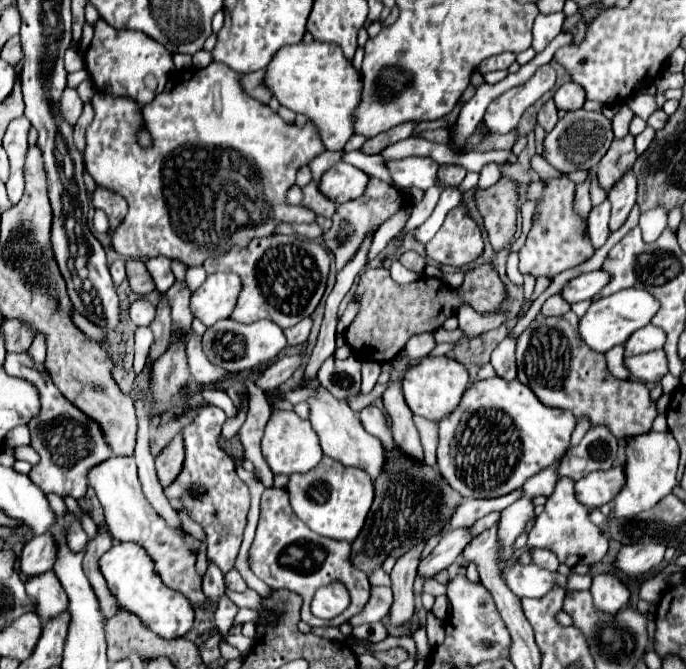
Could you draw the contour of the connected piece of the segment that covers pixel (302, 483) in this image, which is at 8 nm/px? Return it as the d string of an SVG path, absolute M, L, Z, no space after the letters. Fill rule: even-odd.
M323 456L323 460L305 474L291 474L287 492L293 512L319 536L353 542L361 532L367 512L373 502L373 480L359 468L343 466L341 462Z

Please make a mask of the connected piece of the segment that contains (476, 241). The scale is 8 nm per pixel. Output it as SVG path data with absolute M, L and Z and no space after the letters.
M461 206L449 210L441 230L427 242L427 254L439 264L463 266L473 262L481 252L481 230Z

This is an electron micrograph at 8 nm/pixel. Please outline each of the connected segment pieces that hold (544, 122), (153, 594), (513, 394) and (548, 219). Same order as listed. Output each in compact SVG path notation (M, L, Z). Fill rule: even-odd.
M547 100L545 106L543 106L543 108L539 110L539 114L537 114L537 124L543 126L545 132L551 132L553 126L557 124L557 120L559 120L559 116L557 116L557 106L555 106L555 102L553 102L553 100Z
M119 542L111 546L99 560L101 574L105 576L111 592L119 600L119 606L125 610L141 616L157 636L167 636L167 638L181 638L185 636L195 622L195 610L189 598L177 590L171 590L161 582L161 576L155 570L153 560L147 556L145 548L141 548L135 542Z
M499 376L479 380L467 386L459 406L439 420L439 448L437 468L451 488L465 498L497 498L509 494L525 484L541 468L547 468L569 446L571 432L575 430L575 418L571 412L559 408L545 408L533 392L519 380L503 380Z
M569 178L547 180L547 188L537 204L539 214L535 218L533 228L529 230L529 236L523 244L523 248L519 250L521 274L529 272L535 278L551 276L551 274L569 270L571 266L577 266L579 262L585 262L587 258L593 256L593 248L591 248L589 236L585 232L587 226L577 218L571 204L573 204L573 182Z

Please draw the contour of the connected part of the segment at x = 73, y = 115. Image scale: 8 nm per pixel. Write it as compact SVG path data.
M65 88L61 98L61 114L65 116L65 120L69 120L69 124L75 124L77 118L81 116L81 110L83 110L83 102L77 96L77 90Z

